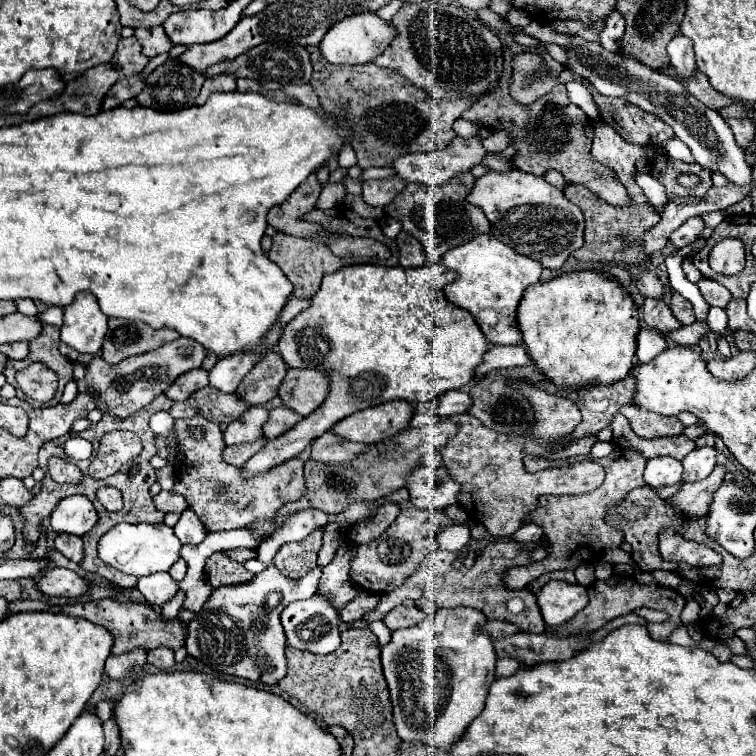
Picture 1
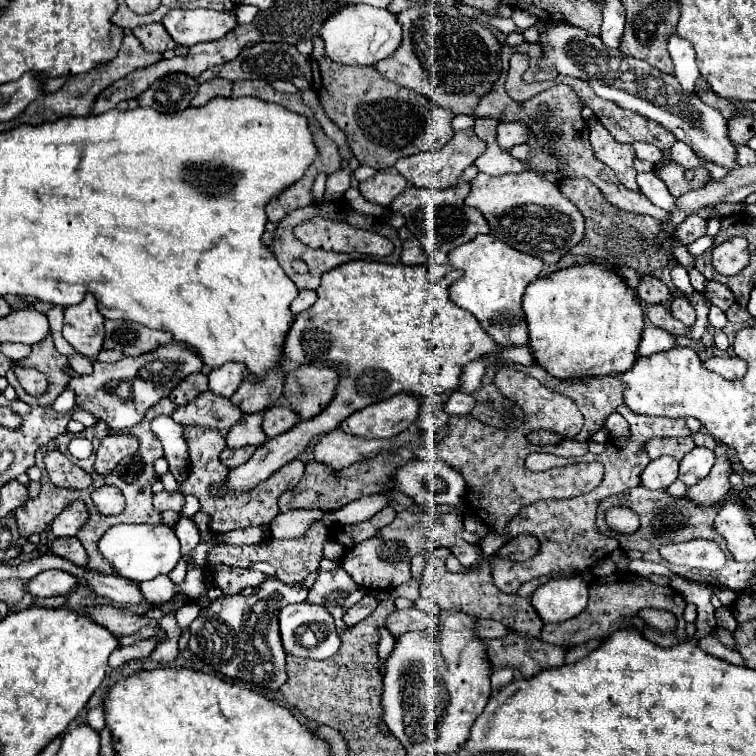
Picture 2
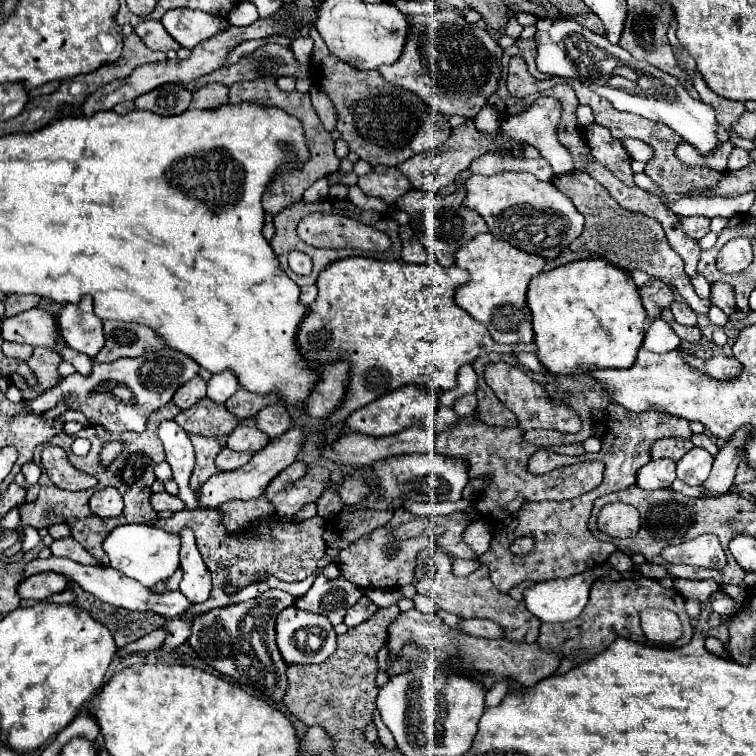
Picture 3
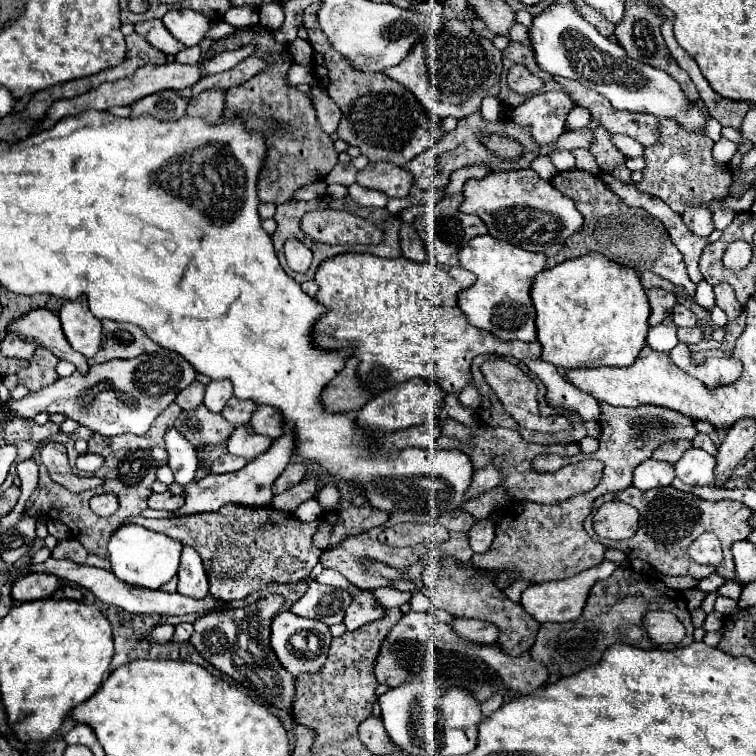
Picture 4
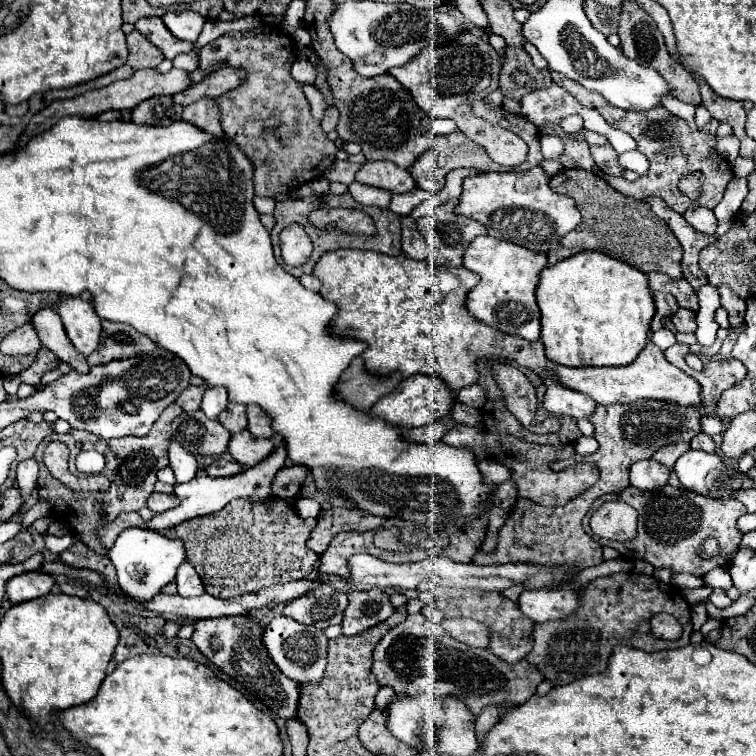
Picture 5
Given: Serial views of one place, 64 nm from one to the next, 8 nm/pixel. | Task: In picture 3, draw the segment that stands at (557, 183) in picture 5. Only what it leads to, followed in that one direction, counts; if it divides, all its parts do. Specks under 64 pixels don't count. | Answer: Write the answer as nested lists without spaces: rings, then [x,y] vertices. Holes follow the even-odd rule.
[[[568,172],[564,176],[554,176],[552,182],[562,194],[566,194],[574,202],[578,212],[584,214],[586,218],[582,236],[570,244],[572,252],[588,252],[590,256],[602,258],[608,264],[618,266],[622,270],[638,268],[646,272],[648,276],[654,276],[660,280],[674,280],[672,284],[678,288],[682,298],[690,304],[690,308],[694,308],[698,314],[708,314],[710,300],[704,300],[694,292],[690,280],[684,274],[684,262],[668,246],[666,234],[658,220],[620,208],[610,198],[610,194],[600,184],[596,184],[596,180],[590,178],[586,172]]]

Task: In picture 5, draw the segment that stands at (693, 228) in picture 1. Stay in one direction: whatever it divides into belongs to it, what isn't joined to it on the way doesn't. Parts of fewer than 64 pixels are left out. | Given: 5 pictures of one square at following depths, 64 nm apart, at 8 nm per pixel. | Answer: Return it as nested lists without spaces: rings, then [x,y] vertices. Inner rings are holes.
[[[690,206],[684,212],[684,218],[688,220],[688,224],[692,224],[692,228],[696,228],[696,232],[704,232],[704,234],[714,234],[716,232],[716,218],[714,212],[710,208],[702,208],[702,206]]]

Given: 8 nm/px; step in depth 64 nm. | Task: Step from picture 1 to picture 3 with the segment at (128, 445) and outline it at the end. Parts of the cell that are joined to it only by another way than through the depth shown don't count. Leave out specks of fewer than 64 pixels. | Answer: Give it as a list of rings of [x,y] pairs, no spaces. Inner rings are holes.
[[[116,440],[106,442],[106,444],[102,446],[102,450],[100,450],[100,464],[102,464],[102,466],[108,466],[116,456],[120,456],[122,450],[124,450],[124,444],[120,444],[120,442],[116,442]]]

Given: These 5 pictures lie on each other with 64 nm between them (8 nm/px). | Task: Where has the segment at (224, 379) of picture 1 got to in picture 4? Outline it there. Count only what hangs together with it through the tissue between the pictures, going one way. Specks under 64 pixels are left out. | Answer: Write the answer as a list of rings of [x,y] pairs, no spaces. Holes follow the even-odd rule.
[[[212,380],[212,382],[206,386],[204,404],[206,404],[212,412],[220,412],[230,396],[232,396],[232,384],[228,384],[228,380]]]

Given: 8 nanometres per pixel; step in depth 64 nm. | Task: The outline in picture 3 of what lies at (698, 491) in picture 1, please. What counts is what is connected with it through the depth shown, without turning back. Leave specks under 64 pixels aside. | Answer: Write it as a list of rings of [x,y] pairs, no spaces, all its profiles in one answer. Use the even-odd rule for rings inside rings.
[[[740,428],[732,436],[732,440],[726,442],[724,448],[716,454],[712,472],[710,472],[708,480],[702,484],[702,488],[706,490],[708,496],[726,494],[732,488],[734,474],[736,474],[736,466],[740,462],[740,454],[742,454],[742,446],[748,440],[748,430],[750,428]]]

